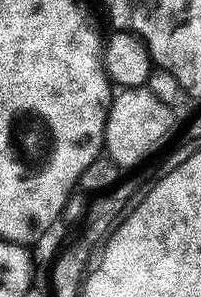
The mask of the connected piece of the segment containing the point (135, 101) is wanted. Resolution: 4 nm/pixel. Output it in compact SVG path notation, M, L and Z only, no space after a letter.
M148 86L127 87L112 96L105 122L104 154L118 169L137 167L152 151L157 151L169 139L175 120L171 109L149 91Z

